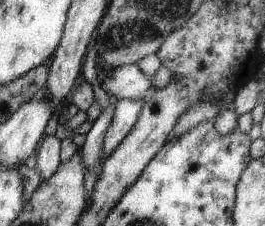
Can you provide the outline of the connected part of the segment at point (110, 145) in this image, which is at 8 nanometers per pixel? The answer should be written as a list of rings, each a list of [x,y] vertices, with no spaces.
[[[119,99],[115,106],[113,119],[104,137],[102,147],[103,162],[125,141],[137,123],[144,100]]]

